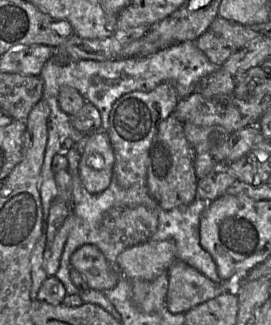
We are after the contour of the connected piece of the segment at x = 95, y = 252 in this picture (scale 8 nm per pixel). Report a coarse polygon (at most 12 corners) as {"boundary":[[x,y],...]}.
{"boundary":[[92,244],[72,254],[71,266],[89,288],[101,292],[120,279]]}

